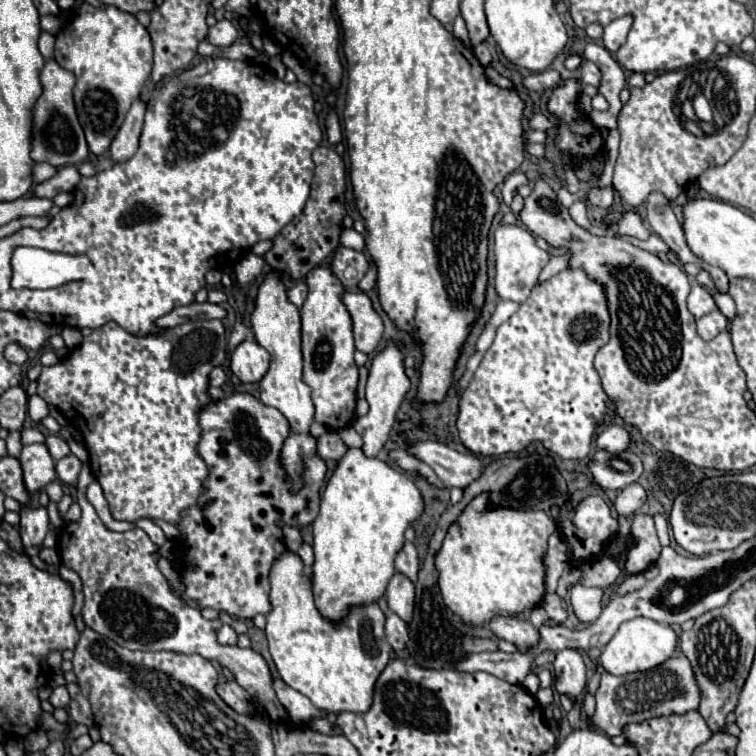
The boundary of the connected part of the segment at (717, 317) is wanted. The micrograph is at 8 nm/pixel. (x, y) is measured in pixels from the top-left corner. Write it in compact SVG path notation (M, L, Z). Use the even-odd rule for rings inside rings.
M715 309L707 315L703 315L701 319L697 319L697 333L703 341L711 341L717 333L727 329L727 323L729 323L727 317L719 309Z

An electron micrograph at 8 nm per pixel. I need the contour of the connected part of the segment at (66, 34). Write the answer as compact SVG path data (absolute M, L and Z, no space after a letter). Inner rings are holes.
M83 3L77 17L63 27L55 39L55 61L77 77L73 89L75 109L89 151L101 157L111 147L133 99L139 97L143 83L151 75L151 37L133 13L125 13L117 7L95 9Z

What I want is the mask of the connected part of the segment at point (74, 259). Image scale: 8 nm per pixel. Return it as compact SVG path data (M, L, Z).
M17 247L11 257L15 289L51 289L89 275L89 261L83 255L51 253L35 247Z

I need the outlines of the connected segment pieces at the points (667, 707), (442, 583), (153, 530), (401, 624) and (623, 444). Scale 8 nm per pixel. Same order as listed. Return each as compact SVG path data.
M683 655L667 659L663 665L649 669L645 673L633 673L623 677L603 673L595 699L597 699L595 713L587 717L587 721L591 727L603 731L605 735L621 735L621 729L627 723L641 723L645 719L671 715L671 713L681 715L685 711L697 709L699 703L693 671Z
M481 493L477 495L465 509L463 513L457 517L455 523L449 525L447 533L445 533L445 539L443 539L443 545L441 549L437 551L435 555L435 567L439 571L439 589L441 589L441 595L443 595L443 601L445 605L455 613L459 615L467 625L485 625L489 619L493 619L495 615L509 615L509 617L517 617L521 615L525 609L535 609L543 603L543 597L545 597L545 551L547 551L547 539L549 535L557 529L557 523L543 511L531 511L531 509L513 509L513 507L493 507L491 501L489 501L489 493Z
M141 518L136 521L135 527L143 529L151 538L152 542L158 545L159 547L167 541L167 537L161 530L161 528L155 525L155 523L153 523L148 518Z
M391 613L389 617L387 617L387 621L385 621L385 637L387 637L387 641L389 641L389 645L397 651L397 649L403 649L405 647L405 643L407 643L407 623L399 617L399 615L395 615L395 613Z
M609 425L595 437L597 449L605 449L605 451L625 451L629 443L631 443L629 433L619 425Z

